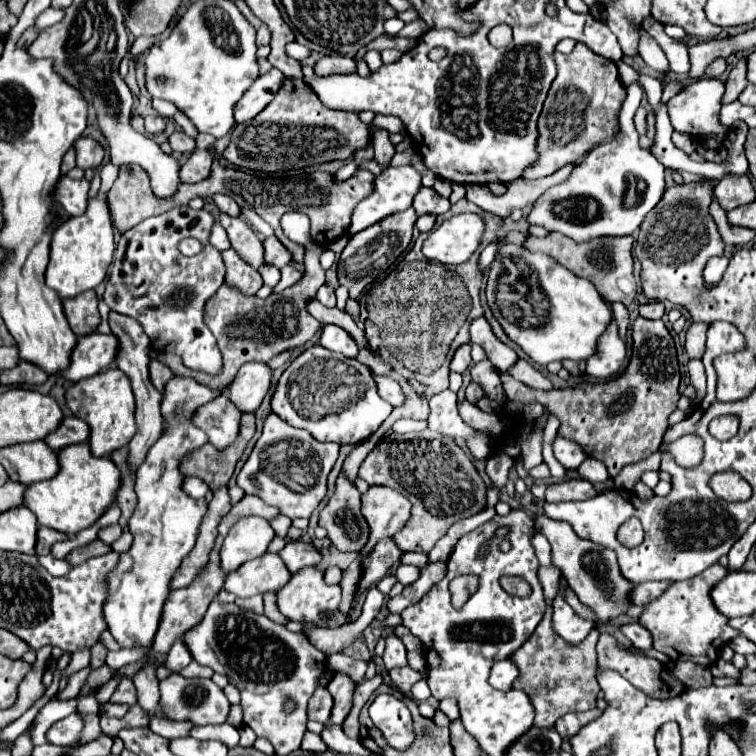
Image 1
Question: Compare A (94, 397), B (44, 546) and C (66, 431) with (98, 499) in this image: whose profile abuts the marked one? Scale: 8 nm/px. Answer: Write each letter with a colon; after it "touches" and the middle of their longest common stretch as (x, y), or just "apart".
A: touches (93, 454)
B: touches (55, 529)
C: touches (72, 444)

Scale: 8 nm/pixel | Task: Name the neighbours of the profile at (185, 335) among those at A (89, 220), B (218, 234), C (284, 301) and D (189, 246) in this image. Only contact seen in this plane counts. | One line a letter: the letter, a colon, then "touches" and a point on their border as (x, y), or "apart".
A: touches (112, 259)
B: touches (209, 240)
C: touches (214, 338)
D: touches (196, 253)

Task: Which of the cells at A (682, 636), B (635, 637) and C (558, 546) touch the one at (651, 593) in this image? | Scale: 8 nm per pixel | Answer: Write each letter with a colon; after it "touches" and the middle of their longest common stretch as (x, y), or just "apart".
A: touches (658, 597)
B: apart
C: touches (630, 595)

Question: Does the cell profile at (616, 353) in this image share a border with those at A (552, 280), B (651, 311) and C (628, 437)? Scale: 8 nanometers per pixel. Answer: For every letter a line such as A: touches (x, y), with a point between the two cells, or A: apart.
A: touches (599, 341)
B: apart
C: touches (612, 377)

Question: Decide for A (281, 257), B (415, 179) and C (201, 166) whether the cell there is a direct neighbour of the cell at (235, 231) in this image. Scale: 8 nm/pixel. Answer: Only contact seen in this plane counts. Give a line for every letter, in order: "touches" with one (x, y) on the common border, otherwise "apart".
A: touches (263, 252)
B: apart
C: apart

